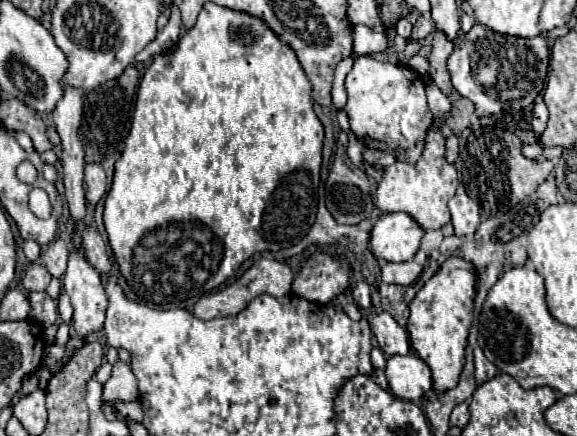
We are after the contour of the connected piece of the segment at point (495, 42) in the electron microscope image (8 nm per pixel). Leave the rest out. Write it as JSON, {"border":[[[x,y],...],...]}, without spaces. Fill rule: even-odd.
{"border":[[[475,24],[447,60],[453,88],[475,104],[477,116],[497,116],[505,110],[523,110],[541,92],[549,66],[549,48],[543,36],[515,38]]]}

